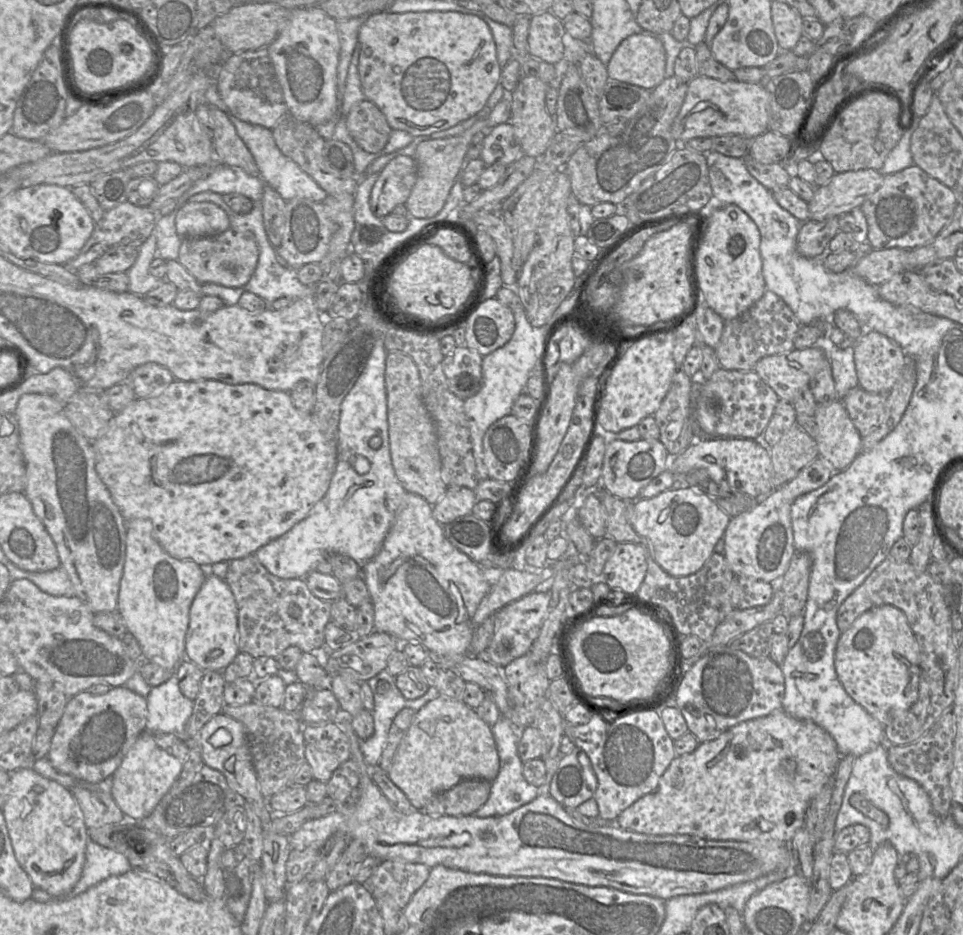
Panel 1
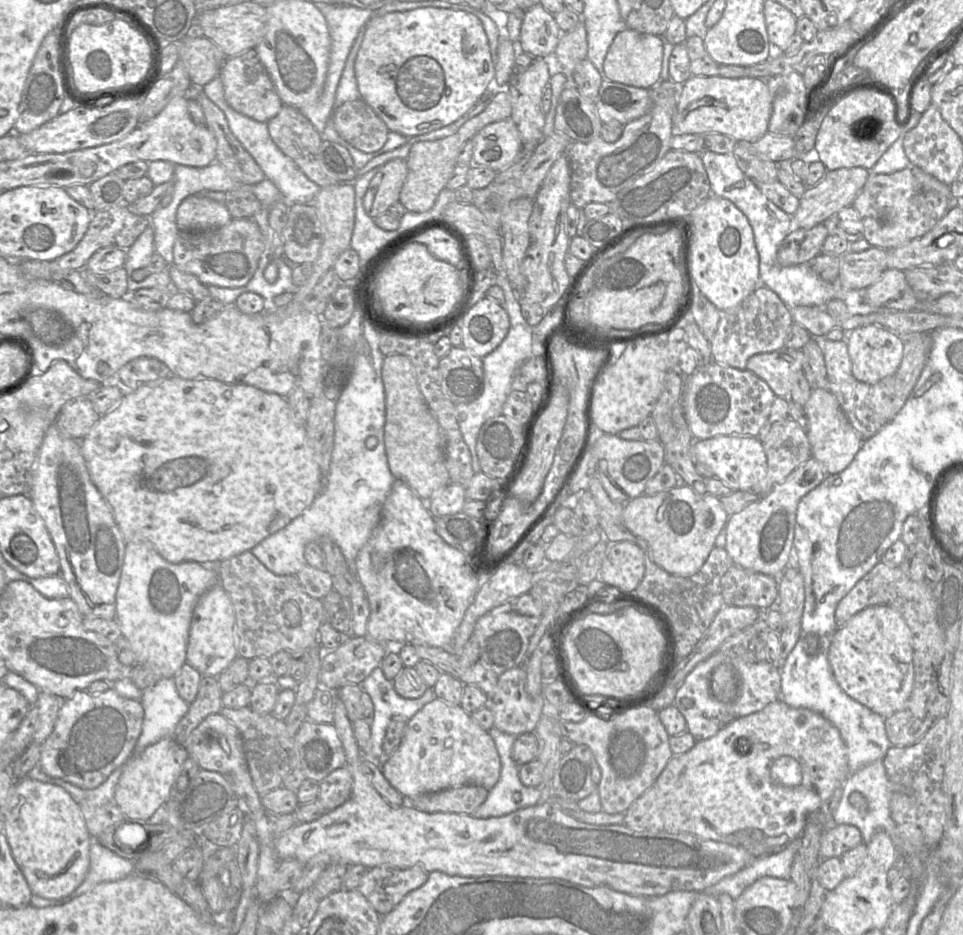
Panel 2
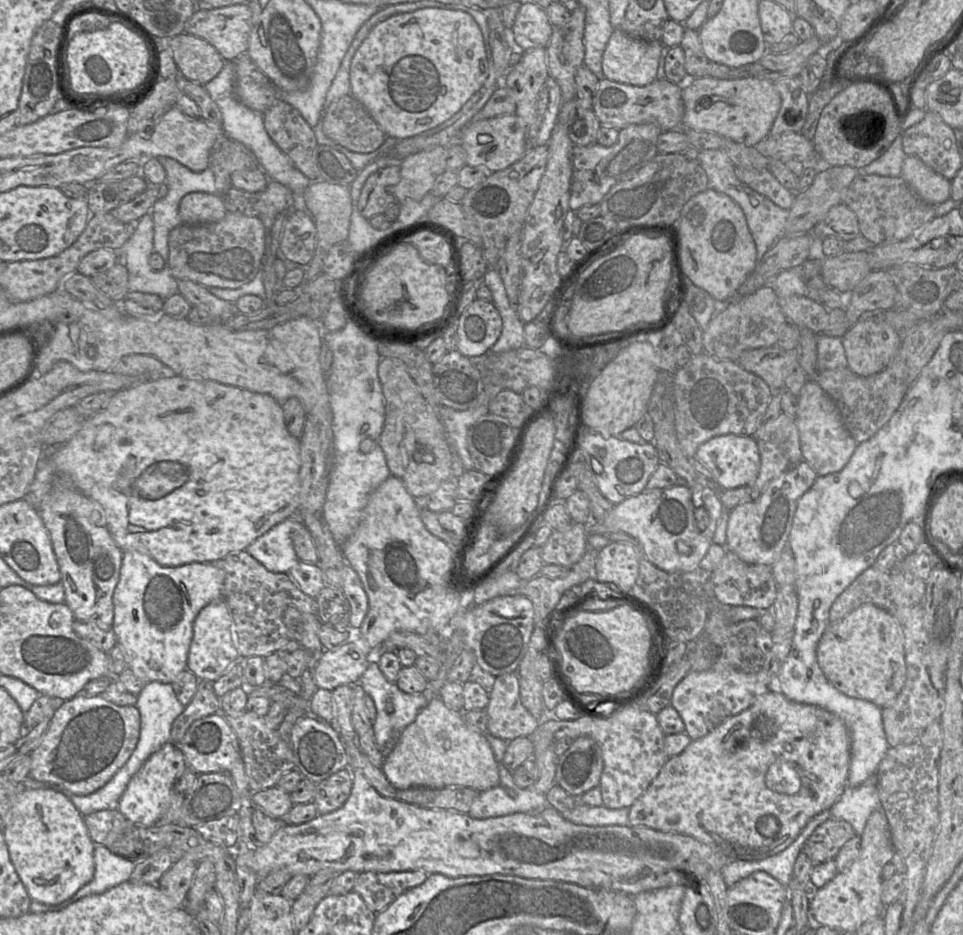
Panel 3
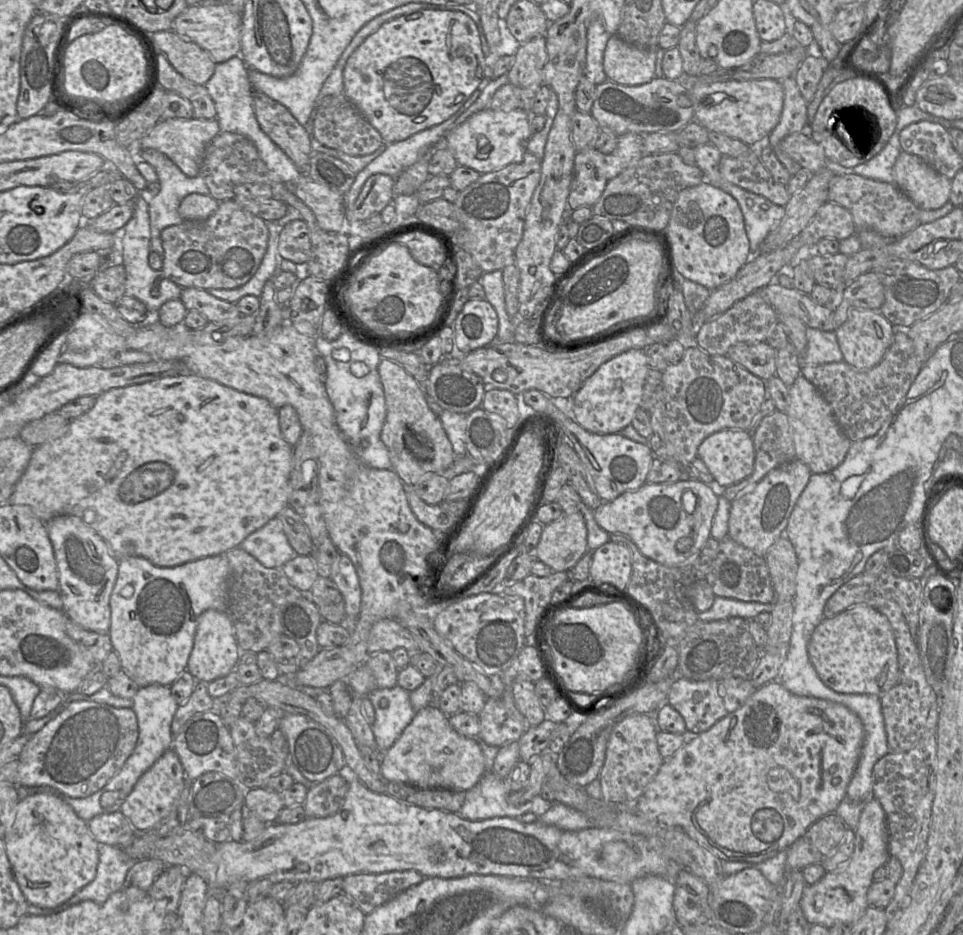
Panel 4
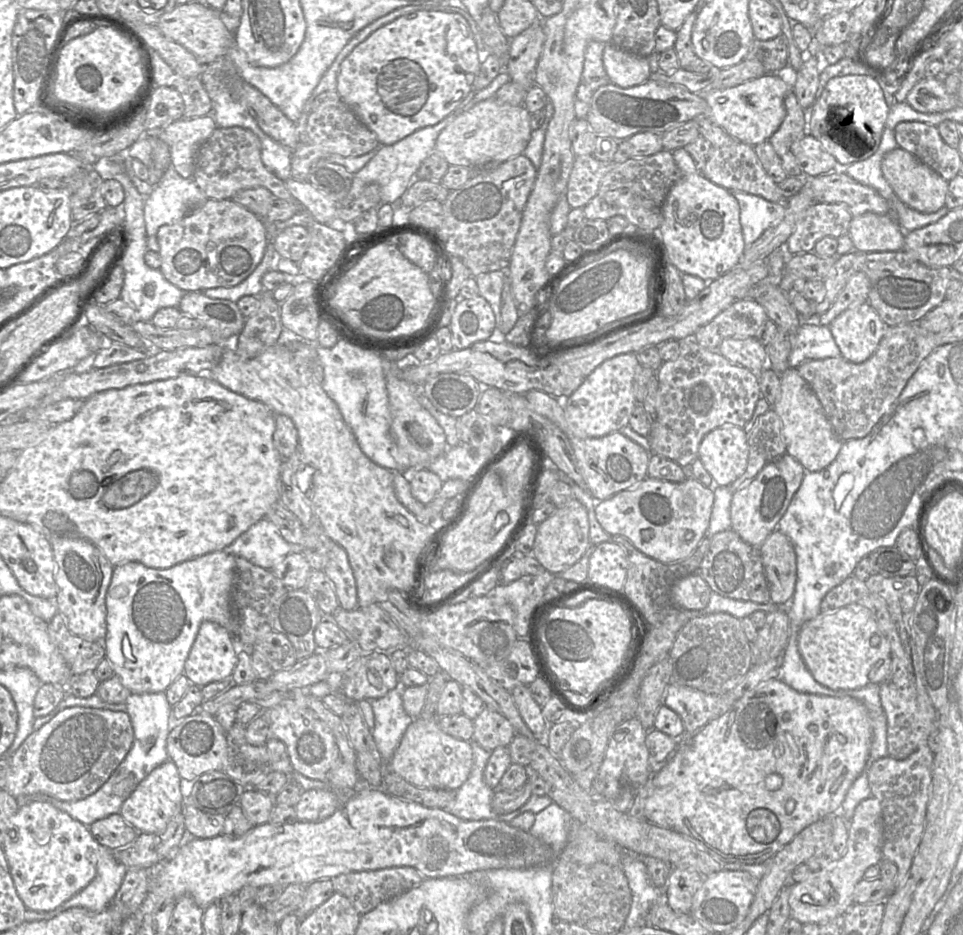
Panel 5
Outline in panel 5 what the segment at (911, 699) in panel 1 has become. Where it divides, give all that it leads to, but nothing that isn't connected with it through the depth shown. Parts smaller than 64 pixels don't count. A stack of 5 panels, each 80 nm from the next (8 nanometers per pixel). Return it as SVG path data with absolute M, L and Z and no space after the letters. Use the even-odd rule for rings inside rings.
M849 604L832 612L821 612L805 622L798 634L798 650L815 680L832 690L881 684L890 674L890 643L873 612L863 605Z

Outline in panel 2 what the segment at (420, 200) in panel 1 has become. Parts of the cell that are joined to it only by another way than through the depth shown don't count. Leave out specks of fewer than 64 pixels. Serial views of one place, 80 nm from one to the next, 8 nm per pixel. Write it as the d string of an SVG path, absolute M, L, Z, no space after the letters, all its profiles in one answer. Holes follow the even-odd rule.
M499 89L485 110L467 121L455 134L438 140L415 143L406 159L408 174L399 196L399 202L405 207L406 211L417 213L428 211L453 175L464 143L472 139L475 134L488 124L511 118L511 115L511 96L506 89Z

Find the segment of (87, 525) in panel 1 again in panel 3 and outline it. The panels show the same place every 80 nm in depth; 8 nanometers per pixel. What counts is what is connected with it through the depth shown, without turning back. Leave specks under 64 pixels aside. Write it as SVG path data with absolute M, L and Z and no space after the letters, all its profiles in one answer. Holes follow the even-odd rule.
M58 476L38 512L48 530L59 565L60 583L65 590L64 603L76 620L112 628L113 593L120 578L123 551L117 546L107 528L103 507L76 490L65 477ZM93 510L101 514L98 523L92 523L89 519Z

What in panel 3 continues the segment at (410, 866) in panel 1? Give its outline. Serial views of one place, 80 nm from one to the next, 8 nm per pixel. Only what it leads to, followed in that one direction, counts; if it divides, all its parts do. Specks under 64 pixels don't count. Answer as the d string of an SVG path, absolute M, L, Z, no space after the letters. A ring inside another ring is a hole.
M424 871L360 872L353 887L367 907L381 912L406 890L421 885L428 877Z

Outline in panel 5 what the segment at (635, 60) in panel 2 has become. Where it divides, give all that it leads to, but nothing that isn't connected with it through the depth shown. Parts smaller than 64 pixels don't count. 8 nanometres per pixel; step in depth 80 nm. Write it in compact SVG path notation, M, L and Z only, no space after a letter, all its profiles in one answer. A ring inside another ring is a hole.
M607 43L603 53L605 71L613 83L621 88L629 88L650 79L651 69L647 57L640 56Z

